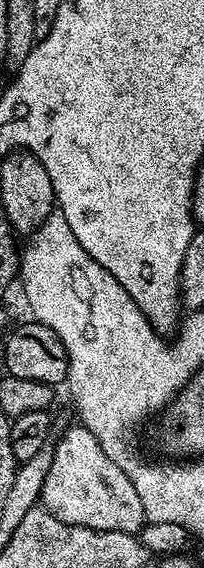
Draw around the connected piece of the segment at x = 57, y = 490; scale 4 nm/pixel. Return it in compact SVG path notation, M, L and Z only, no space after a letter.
M74 426L61 436L61 441L53 448L53 461L45 472L45 481L41 484L40 507L50 512L59 522L67 522L84 528L94 528L100 532L132 532L140 533L140 528L146 527L143 514L143 502L139 502L139 492L131 486L131 478L123 474L123 470L111 458L107 458L105 451L99 446L95 434L91 430Z

